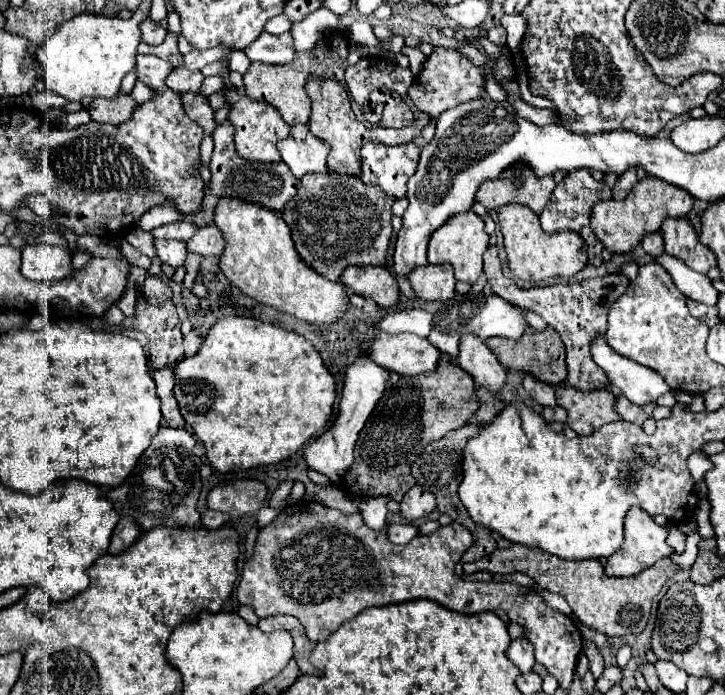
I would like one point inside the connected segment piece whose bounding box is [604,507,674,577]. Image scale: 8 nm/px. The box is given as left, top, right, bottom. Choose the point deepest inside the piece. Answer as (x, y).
(644, 543)

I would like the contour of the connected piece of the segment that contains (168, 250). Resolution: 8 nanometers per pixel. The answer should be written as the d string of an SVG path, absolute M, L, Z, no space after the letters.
M154 239L154 249L156 255L160 257L162 263L168 263L172 267L184 265L186 259L186 245L182 241L172 241L172 239Z

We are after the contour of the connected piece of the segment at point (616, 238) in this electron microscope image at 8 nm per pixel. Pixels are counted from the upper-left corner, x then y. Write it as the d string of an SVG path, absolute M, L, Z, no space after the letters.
M644 177L638 181L628 197L624 201L602 201L594 205L594 211L590 215L590 227L594 235L602 241L602 245L612 253L630 253L644 235L660 231L666 217L686 217L688 211L694 205L694 197L680 187L674 187L670 183L662 183L654 177Z

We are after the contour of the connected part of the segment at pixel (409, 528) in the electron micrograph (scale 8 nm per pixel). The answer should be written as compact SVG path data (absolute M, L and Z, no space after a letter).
M410 523L388 525L388 537L392 543L398 543L398 545L410 543L414 537L418 537L418 533L420 533L420 529L416 525L410 525Z

